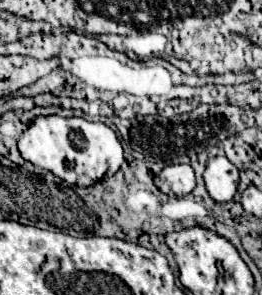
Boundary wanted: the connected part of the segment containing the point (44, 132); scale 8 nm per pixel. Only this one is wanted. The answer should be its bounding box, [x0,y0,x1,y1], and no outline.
[19,116,125,186]

